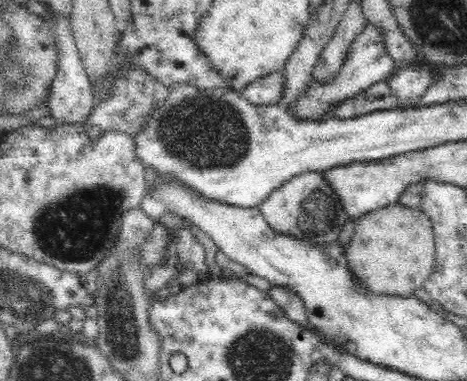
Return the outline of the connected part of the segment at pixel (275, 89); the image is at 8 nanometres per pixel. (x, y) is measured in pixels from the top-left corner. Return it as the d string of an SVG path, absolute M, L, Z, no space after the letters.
M283 69L262 76L258 80L250 81L250 84L245 86L245 89L240 90L239 93L253 105L275 105L285 90L283 87L285 77L281 72Z

